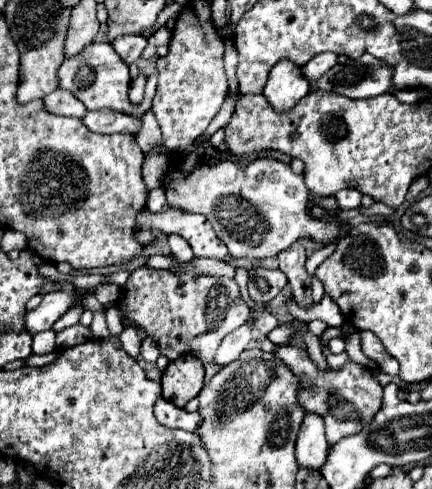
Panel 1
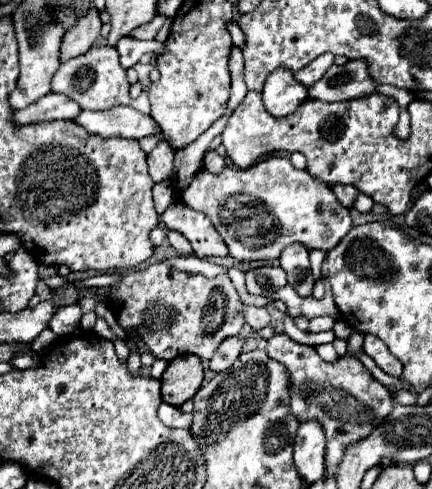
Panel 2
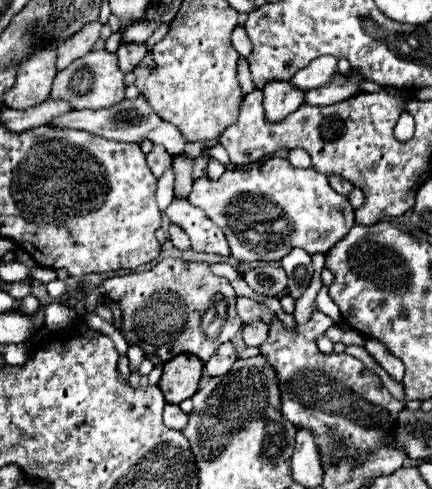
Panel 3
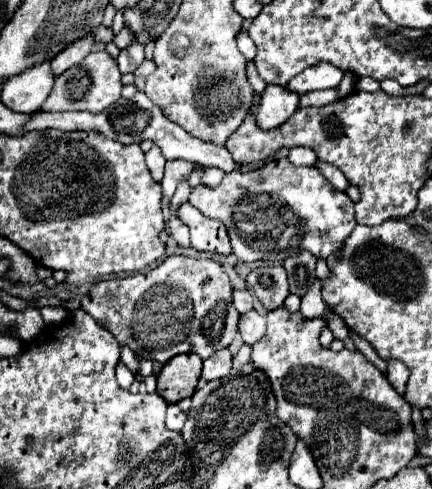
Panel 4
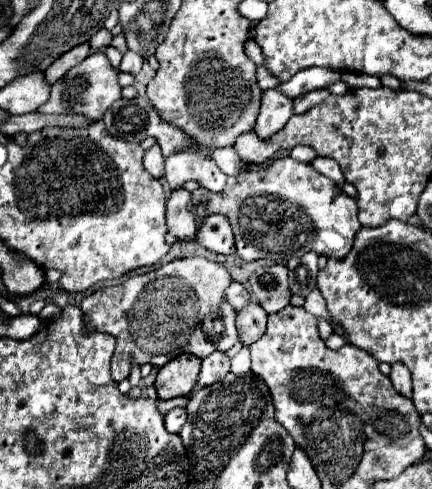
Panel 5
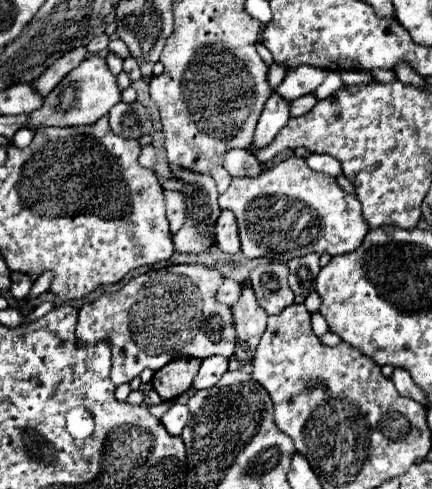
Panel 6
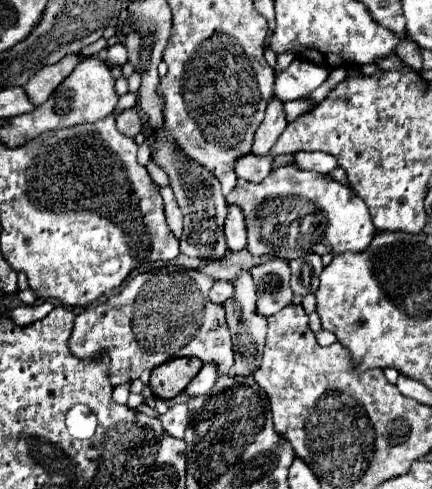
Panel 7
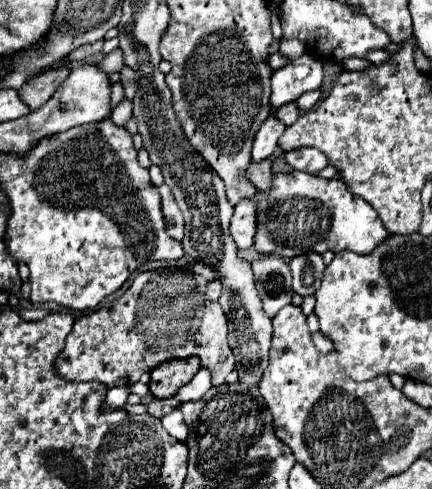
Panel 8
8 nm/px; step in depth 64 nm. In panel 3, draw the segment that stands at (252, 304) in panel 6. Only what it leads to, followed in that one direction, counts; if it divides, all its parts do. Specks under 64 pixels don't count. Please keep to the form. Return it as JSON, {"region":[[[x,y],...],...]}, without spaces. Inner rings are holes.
{"region":[[[262,320],[246,324],[242,328],[242,338],[248,346],[260,346],[266,340],[266,336],[268,336],[268,324],[264,324]]]}

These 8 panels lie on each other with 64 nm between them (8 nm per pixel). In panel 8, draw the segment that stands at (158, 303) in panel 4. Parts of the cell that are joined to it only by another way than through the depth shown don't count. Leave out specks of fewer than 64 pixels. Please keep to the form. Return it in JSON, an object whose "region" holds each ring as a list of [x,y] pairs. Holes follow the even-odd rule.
{"region":[[[182,268],[138,274],[118,300],[112,300],[98,310],[76,318],[70,336],[66,338],[66,346],[56,360],[56,372],[66,380],[98,380],[108,388],[132,386],[140,380],[142,372],[148,372],[166,360],[198,356],[202,368],[208,368],[212,372],[212,384],[224,384],[226,376],[234,370],[234,354],[228,346],[226,316],[218,302],[210,302],[206,298],[206,286],[208,280],[204,276]]]}

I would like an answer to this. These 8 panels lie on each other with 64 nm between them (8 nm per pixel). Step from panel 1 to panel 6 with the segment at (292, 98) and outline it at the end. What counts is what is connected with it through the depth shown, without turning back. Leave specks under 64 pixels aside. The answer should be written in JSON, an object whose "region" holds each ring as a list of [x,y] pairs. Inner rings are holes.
{"region":[[[274,92],[268,98],[268,102],[264,104],[264,112],[256,126],[254,144],[260,148],[268,146],[272,142],[272,138],[286,126],[288,118],[290,118],[290,102]]]}

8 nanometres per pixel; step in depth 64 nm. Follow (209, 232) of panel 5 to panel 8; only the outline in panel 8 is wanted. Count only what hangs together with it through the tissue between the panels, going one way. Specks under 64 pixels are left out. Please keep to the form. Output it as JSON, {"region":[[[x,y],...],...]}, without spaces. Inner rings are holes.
{"region":[[[240,200],[240,204],[234,206],[232,216],[232,240],[236,240],[236,248],[244,250],[254,244],[254,232],[256,232],[256,202],[254,200]]]}

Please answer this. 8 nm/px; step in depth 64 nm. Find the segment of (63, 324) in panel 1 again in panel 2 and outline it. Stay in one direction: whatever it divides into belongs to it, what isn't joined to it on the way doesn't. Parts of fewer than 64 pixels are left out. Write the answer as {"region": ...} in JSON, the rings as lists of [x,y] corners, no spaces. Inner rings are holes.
{"region":[[[72,304],[72,306],[62,306],[56,314],[54,314],[54,320],[50,322],[50,330],[56,334],[56,336],[66,336],[70,332],[74,332],[80,324],[80,318],[82,318],[82,308],[78,304]]]}

